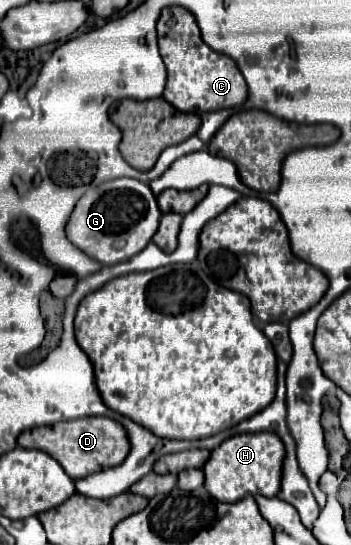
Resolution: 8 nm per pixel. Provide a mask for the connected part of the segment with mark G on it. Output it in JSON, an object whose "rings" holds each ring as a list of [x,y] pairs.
{"rings":[[[114,179],[88,189],[78,201],[66,225],[68,239],[88,257],[102,265],[122,263],[140,253],[154,237],[160,221],[160,209],[152,189],[138,179]]]}

